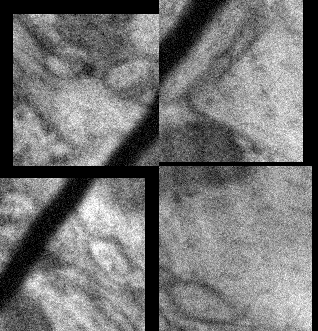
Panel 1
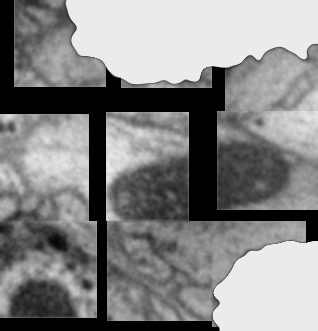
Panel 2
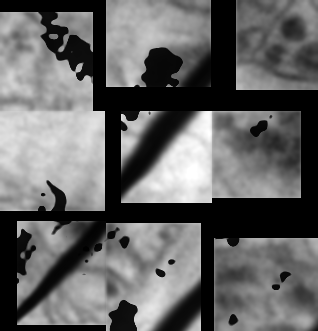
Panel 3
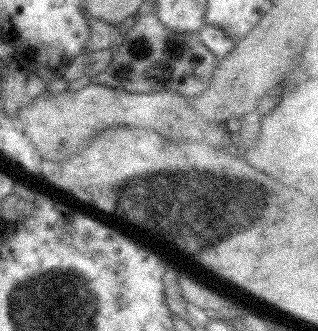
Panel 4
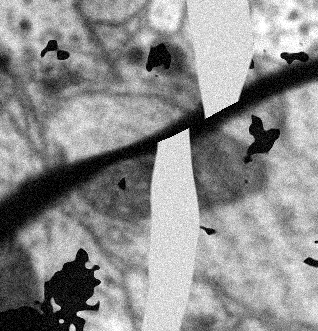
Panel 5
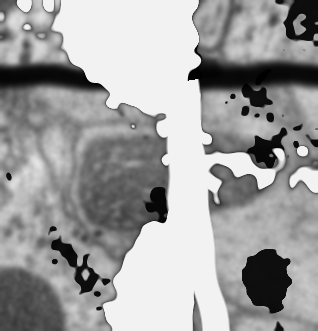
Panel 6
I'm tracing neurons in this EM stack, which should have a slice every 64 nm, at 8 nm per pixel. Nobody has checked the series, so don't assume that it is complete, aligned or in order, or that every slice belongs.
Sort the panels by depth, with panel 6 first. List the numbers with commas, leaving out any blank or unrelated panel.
6, 5, 4, 3, 2, 1

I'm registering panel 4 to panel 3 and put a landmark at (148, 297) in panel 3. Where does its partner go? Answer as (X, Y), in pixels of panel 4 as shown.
(234, 64)

